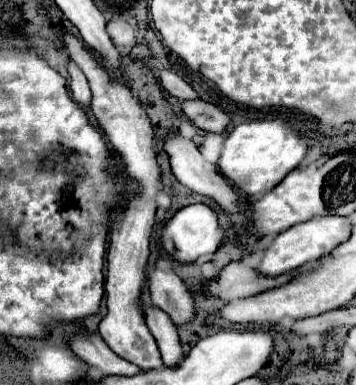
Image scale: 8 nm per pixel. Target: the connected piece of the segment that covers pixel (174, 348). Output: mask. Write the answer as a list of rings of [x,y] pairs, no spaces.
[[[141,305],[141,309],[143,309],[143,317],[147,321],[147,327],[149,327],[151,335],[157,341],[157,347],[161,351],[165,367],[177,365],[181,361],[181,357],[183,357],[183,351],[181,351],[179,335],[177,335],[177,329],[175,329],[173,321],[159,307]]]

